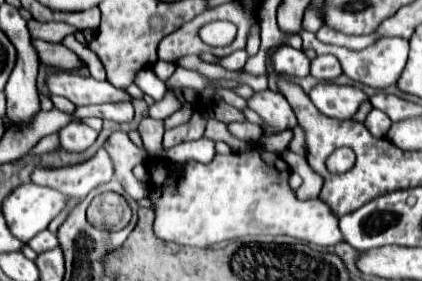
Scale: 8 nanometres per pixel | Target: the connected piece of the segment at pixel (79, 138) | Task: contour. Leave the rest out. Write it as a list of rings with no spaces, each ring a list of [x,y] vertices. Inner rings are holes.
[[[69,122],[65,128],[59,130],[59,136],[61,136],[61,146],[63,148],[81,152],[95,142],[97,132],[89,126],[85,126],[83,122]]]

